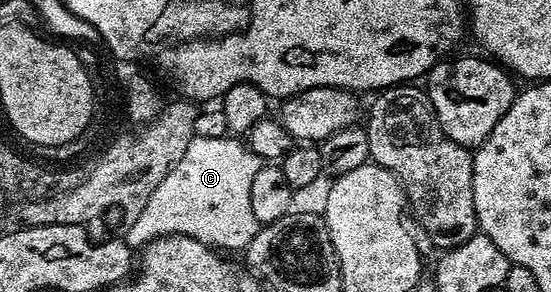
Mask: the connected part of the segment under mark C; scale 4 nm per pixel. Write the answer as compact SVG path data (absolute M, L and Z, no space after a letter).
M228 135L219 138L199 138L194 136L192 142L183 150L177 163L163 178L165 188L155 186L157 196L153 197L153 204L143 206L147 218L155 218L157 214L157 230L161 226L167 228L163 212L183 212L183 214L169 214L173 220L183 218L183 222L191 220L191 212L235 212L235 222L243 222L243 242L248 244L259 230L255 214L251 214L251 181L255 174L259 174L263 161L249 149L248 143L241 144L237 138Z

